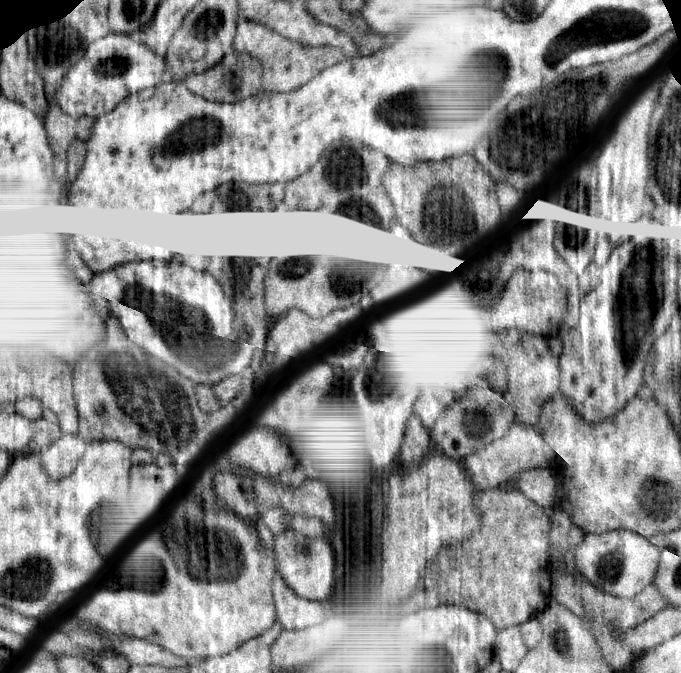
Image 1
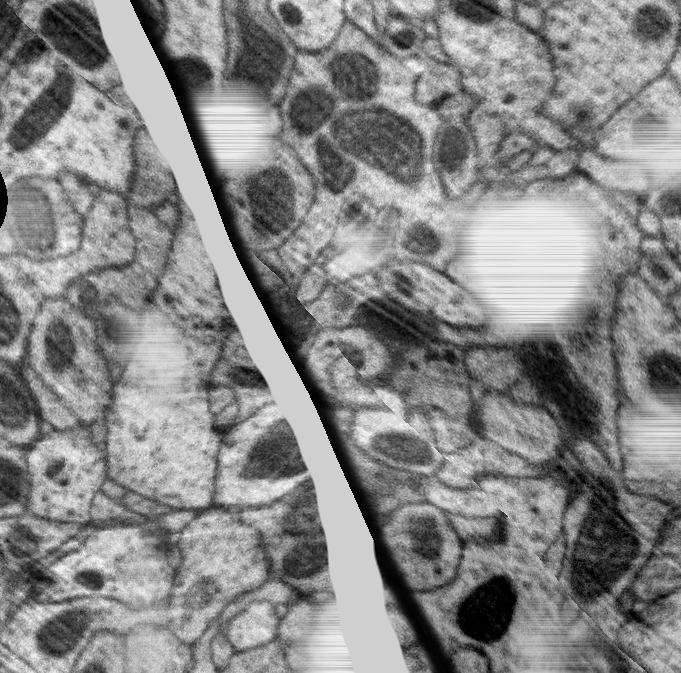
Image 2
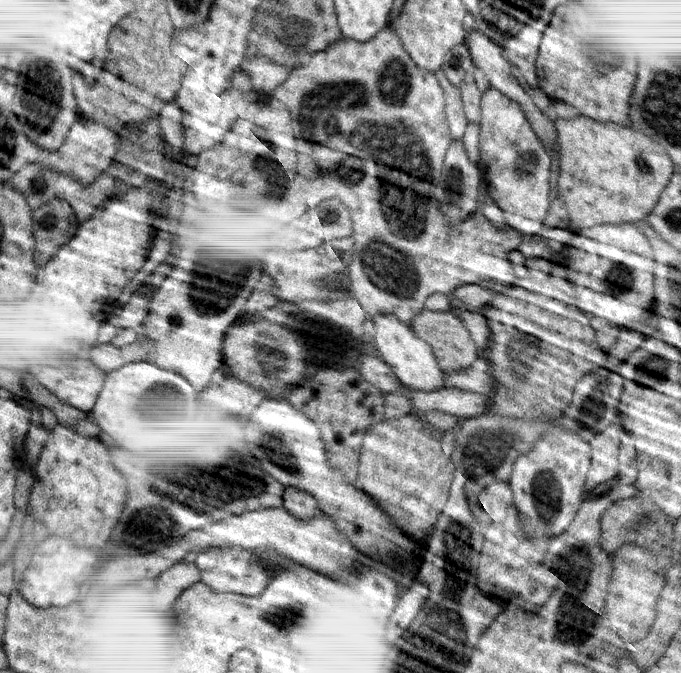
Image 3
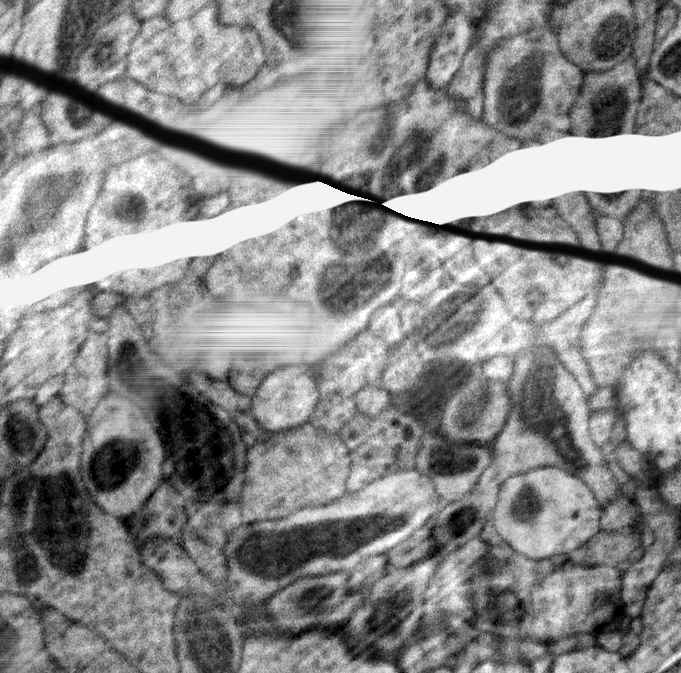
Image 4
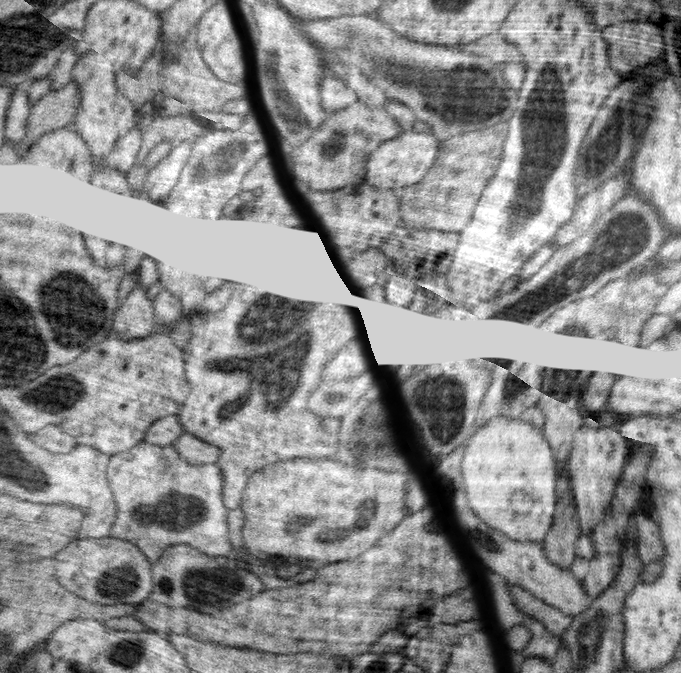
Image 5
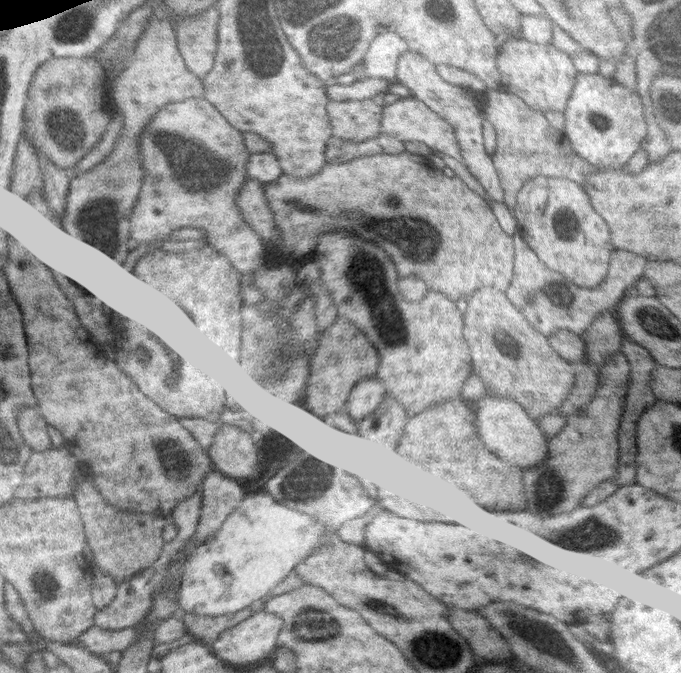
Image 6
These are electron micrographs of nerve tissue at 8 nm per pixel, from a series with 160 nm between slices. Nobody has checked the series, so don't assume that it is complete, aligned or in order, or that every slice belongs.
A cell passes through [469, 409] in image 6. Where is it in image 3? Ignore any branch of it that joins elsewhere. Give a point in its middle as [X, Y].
[402, 463]

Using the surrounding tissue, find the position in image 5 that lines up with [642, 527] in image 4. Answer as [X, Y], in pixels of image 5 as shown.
[556, 589]

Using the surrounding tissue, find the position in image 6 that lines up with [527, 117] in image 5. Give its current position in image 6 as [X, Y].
[538, 527]

